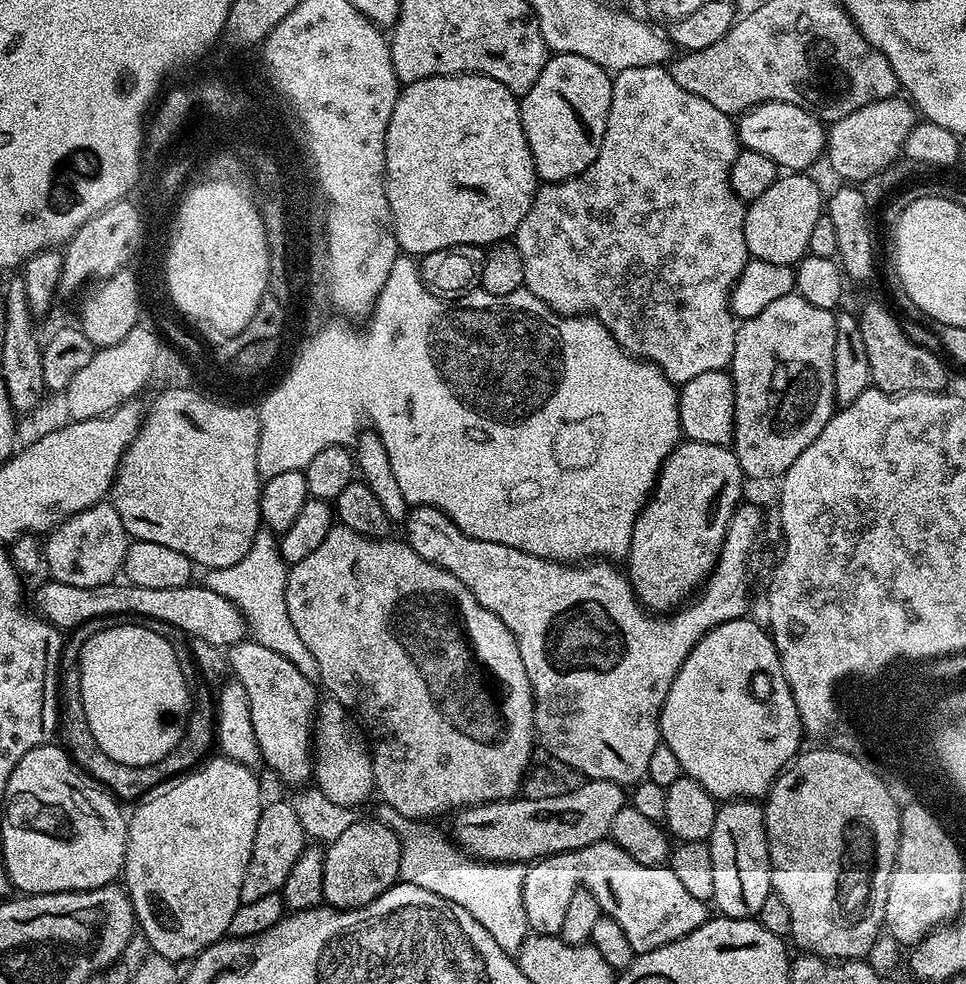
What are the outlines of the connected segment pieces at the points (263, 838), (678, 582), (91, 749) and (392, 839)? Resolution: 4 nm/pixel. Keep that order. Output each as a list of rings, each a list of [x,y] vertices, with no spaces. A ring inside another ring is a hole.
[[[276,800],[273,804],[265,803],[260,809],[258,830],[254,830],[254,846],[242,882],[241,901],[258,902],[258,898],[266,898],[266,894],[280,892],[294,862],[298,862],[305,847],[306,835],[291,803],[288,800]]]
[[[684,440],[664,459],[664,465],[656,475],[656,486],[634,522],[634,534],[630,538],[630,550],[626,557],[628,581],[632,583],[636,599],[645,609],[675,610],[708,579],[716,559],[720,557],[732,515],[741,503],[740,487],[743,484],[746,484],[744,471],[735,451],[728,446]]]
[[[115,616],[90,618],[84,624],[76,624],[67,633],[64,649],[60,651],[58,680],[61,685],[72,684],[72,688],[61,687],[58,692],[58,740],[64,751],[71,755],[74,763],[111,792],[117,801],[132,800],[131,802],[136,802],[149,795],[153,790],[159,789],[165,782],[195,769],[213,751],[211,748],[214,748],[214,724],[209,717],[207,720],[204,716],[193,715],[185,727],[184,737],[178,742],[178,746],[174,746],[174,750],[170,754],[166,754],[164,760],[150,766],[142,766],[141,768],[122,766],[122,762],[114,762],[114,758],[110,758],[110,754],[103,752],[96,739],[93,738],[92,731],[88,729],[86,710],[82,706],[80,689],[76,685],[80,683],[80,651],[82,646],[94,634],[107,628],[113,628],[117,622]]]
[[[357,819],[356,824],[343,831],[338,838],[327,845],[324,854],[324,873],[322,874],[323,903],[333,908],[361,908],[397,883],[400,874],[400,846],[402,840],[392,828],[379,824],[376,820]]]

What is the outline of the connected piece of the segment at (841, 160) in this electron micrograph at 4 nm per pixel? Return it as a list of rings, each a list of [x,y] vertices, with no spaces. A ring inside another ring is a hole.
[[[907,99],[870,102],[862,106],[862,110],[854,110],[854,114],[846,114],[840,120],[831,121],[826,132],[826,161],[844,179],[841,181],[869,180],[874,174],[897,163],[912,125],[917,120],[917,113]]]

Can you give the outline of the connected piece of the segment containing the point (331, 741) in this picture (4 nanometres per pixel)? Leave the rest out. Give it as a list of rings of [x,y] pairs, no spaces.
[[[331,698],[321,699],[314,713],[314,784],[330,802],[353,809],[374,792],[372,754],[365,729],[357,723],[349,709],[343,708],[339,702]]]

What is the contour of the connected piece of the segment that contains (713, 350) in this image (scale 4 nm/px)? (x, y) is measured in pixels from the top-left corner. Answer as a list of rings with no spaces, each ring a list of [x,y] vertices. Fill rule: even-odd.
[[[634,66],[615,73],[612,81],[612,101],[610,114],[606,122],[606,134],[602,138],[602,146],[598,150],[598,158],[582,174],[557,184],[541,183],[536,190],[530,210],[526,210],[526,218],[518,226],[514,243],[518,254],[522,254],[522,270],[524,271],[524,287],[533,292],[546,306],[550,306],[561,316],[595,316],[602,326],[608,328],[621,348],[630,356],[656,365],[662,370],[666,379],[679,386],[690,382],[697,374],[706,374],[706,370],[725,370],[732,363],[734,342],[738,321],[732,315],[732,287],[738,282],[742,270],[750,259],[746,246],[746,230],[744,229],[745,201],[734,194],[730,182],[730,169],[734,166],[734,158],[742,151],[742,145],[736,134],[736,124],[727,112],[710,106],[702,98],[682,90],[674,78],[670,78],[667,67]]]

